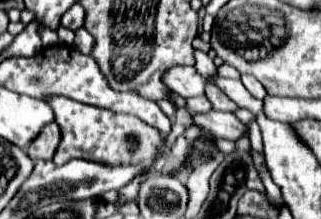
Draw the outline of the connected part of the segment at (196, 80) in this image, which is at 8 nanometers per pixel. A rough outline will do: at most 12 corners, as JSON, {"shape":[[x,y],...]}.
{"shape":[[175,66],[163,84],[183,96],[205,92],[205,78],[193,66]]}

